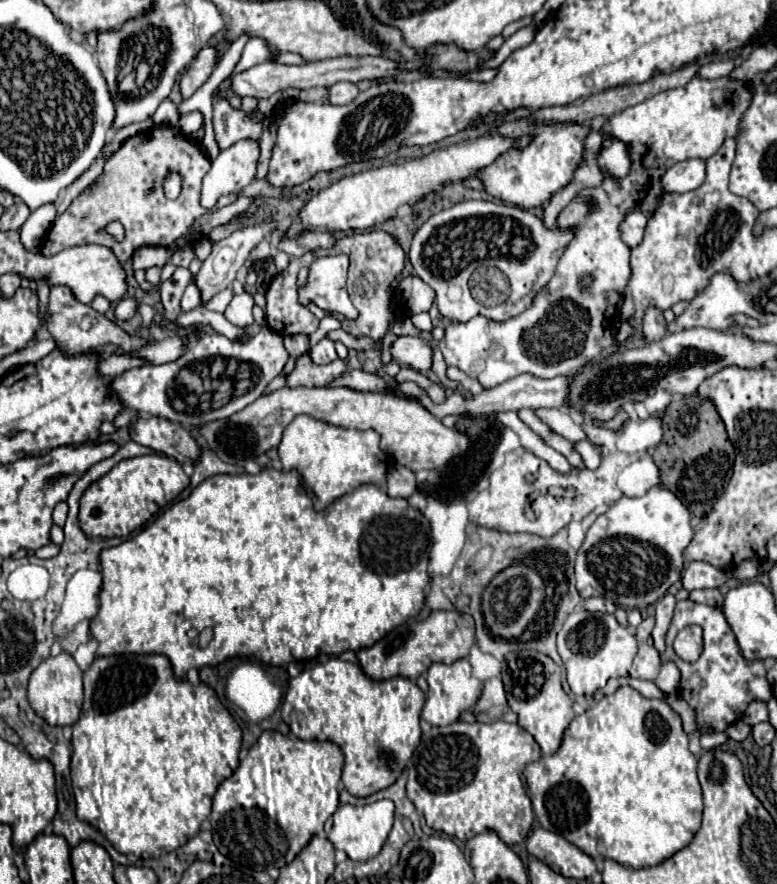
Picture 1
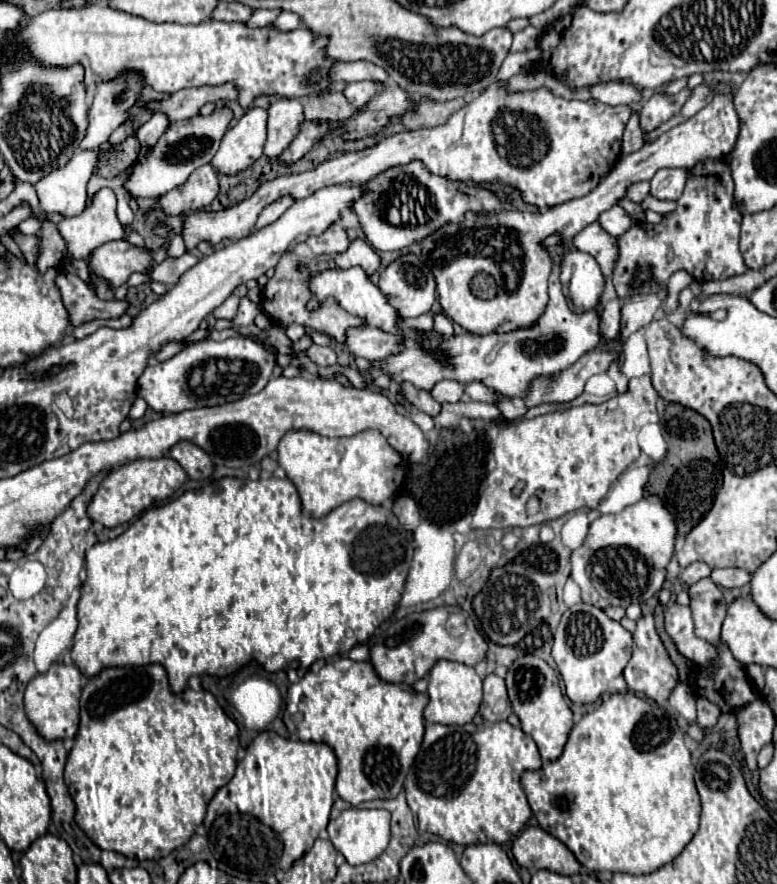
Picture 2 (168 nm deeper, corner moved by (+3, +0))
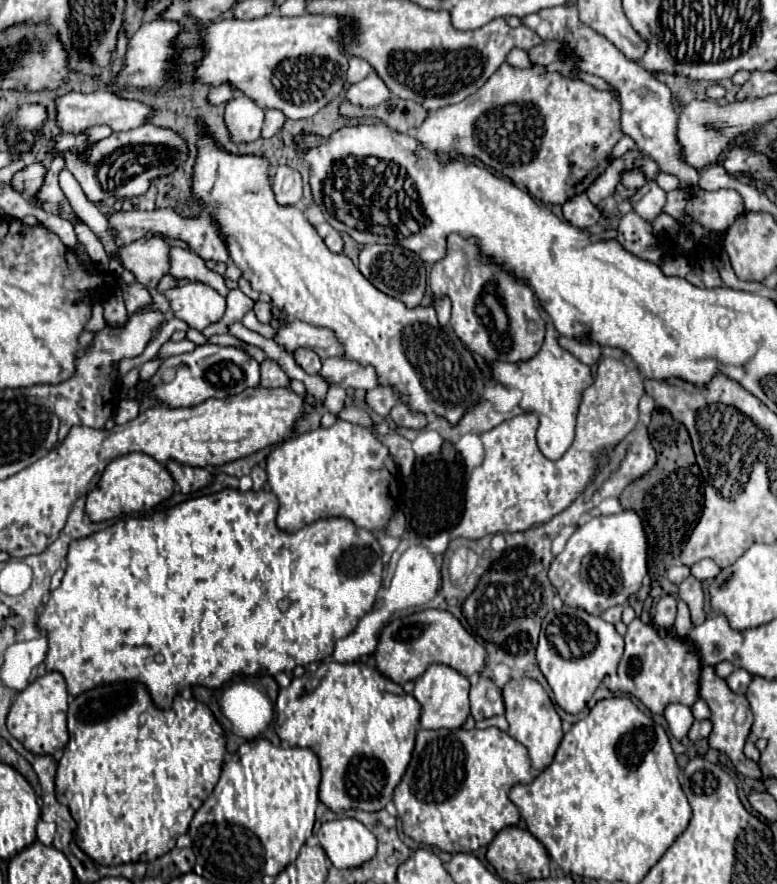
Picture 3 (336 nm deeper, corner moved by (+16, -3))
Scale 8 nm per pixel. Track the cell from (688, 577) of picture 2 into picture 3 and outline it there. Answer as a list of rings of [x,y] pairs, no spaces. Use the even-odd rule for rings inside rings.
[[[672,566],[668,570],[668,580],[672,584],[682,584],[688,576],[690,576],[690,568],[688,566]]]

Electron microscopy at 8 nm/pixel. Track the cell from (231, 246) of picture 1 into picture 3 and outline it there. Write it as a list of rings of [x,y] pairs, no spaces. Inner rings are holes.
[[[280,166],[272,178],[272,192],[280,206],[296,206],[302,200],[302,178],[290,166]]]

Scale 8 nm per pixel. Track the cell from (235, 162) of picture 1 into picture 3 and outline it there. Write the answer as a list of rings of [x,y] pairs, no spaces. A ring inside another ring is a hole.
[[[236,96],[226,106],[226,128],[230,132],[232,142],[254,142],[260,136],[260,128],[264,122],[264,110],[258,108],[250,98]]]

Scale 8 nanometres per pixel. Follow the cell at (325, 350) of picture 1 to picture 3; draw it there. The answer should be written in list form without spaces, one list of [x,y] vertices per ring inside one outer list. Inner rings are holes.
[[[298,348],[296,352],[294,352],[294,360],[304,368],[304,372],[306,374],[318,374],[320,372],[320,358],[318,358],[318,354],[314,352],[314,350],[310,350],[310,348]]]

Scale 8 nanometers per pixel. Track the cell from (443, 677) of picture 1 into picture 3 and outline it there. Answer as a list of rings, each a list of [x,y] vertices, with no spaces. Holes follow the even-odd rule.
[[[432,664],[420,678],[416,678],[414,686],[414,698],[422,706],[420,726],[426,730],[438,730],[438,728],[460,728],[470,714],[470,702],[468,702],[468,690],[470,682],[466,676],[456,672],[450,666],[444,664]]]

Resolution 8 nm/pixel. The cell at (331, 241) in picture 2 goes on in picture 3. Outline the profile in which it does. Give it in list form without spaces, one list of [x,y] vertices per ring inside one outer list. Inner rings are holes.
[[[322,222],[320,226],[316,226],[316,230],[318,230],[320,238],[324,240],[324,244],[328,246],[328,250],[330,250],[330,252],[336,252],[336,254],[340,254],[340,252],[342,252],[344,242],[342,242],[340,234],[338,234],[338,232],[328,224],[328,222]]]

